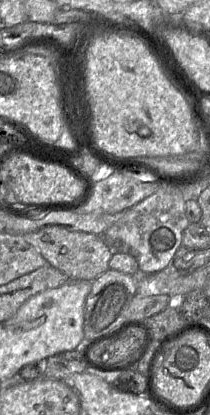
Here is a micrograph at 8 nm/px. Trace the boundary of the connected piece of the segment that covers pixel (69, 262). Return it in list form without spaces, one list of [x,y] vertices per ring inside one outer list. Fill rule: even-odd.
[[[47,226],[22,235],[51,266],[66,274],[71,280],[93,281],[109,269],[113,251],[102,236],[70,231],[59,226]]]

